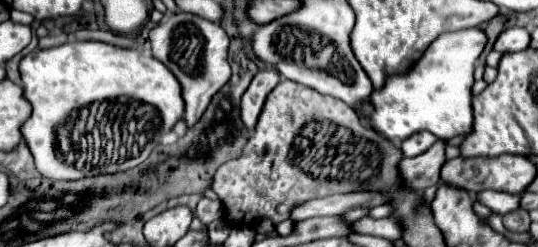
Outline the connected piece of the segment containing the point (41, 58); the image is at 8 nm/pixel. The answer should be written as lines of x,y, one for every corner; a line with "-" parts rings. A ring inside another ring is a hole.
66,42
62,46
40,50
26,54
20,60
20,76
24,86
24,98
32,106
30,118
20,126
20,134
26,140
36,170
52,180
80,180
90,176
90,170
78,170
76,166
66,166
62,158
56,156
54,146
54,130
62,126
62,118
66,114
88,106
90,102
102,102
102,100
114,100
114,98
134,98
142,102
138,110
132,110
132,118
126,104
126,116
124,126
128,124
128,132
122,134
122,140
130,142
142,142
142,162
150,156
152,148
156,146
156,140
172,130
172,126
182,118
184,114
184,100
182,100
182,88
174,74
156,58
142,56
138,50
130,48
116,48
104,42

